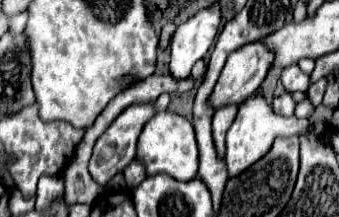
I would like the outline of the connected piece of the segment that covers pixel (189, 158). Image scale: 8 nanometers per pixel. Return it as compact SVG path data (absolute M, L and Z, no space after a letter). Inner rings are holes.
M165 110L155 114L143 128L139 142L137 142L137 160L145 166L147 176L155 174L169 174L175 180L187 182L197 176L199 160L197 160L197 144L195 144L195 132L193 124L179 112Z

